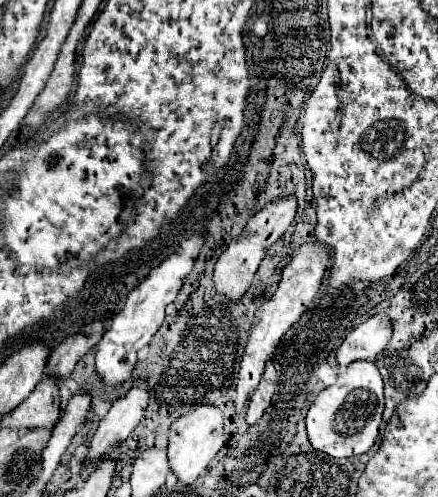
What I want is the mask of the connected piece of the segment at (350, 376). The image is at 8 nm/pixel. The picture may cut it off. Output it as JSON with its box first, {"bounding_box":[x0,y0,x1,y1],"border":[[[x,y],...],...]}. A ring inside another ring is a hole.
{"bounding_box":[306,361,384,457],"border":[[[354,361],[342,369],[338,381],[318,393],[308,409],[306,429],[314,449],[330,457],[352,457],[372,449],[378,439],[378,429],[384,413],[384,381],[380,371],[370,361]]]}

